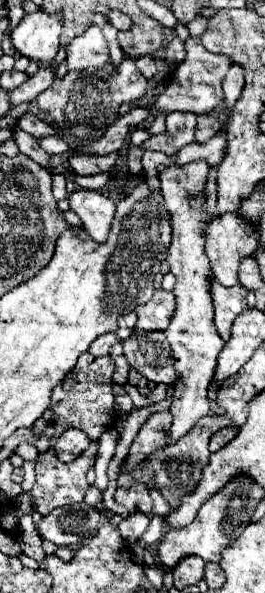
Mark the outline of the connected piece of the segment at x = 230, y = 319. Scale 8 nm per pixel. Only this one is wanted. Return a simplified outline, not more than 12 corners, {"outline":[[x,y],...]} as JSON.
{"outline":[[215,277],[209,291],[215,327],[229,341],[236,317],[248,309],[247,289],[223,287]]}

